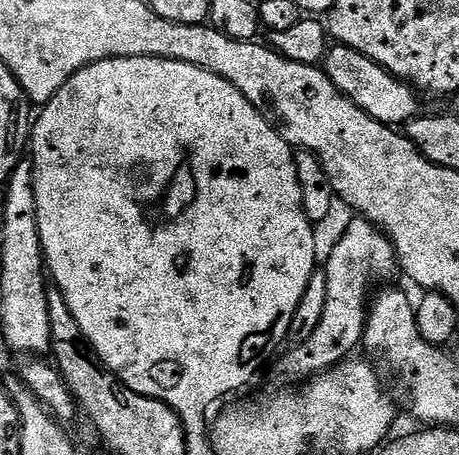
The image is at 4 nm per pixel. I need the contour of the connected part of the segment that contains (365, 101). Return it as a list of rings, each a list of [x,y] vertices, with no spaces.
[[[330,44],[329,50],[325,52],[323,68],[325,74],[331,79],[331,83],[339,87],[344,97],[351,99],[359,108],[367,111],[371,119],[379,123],[401,127],[422,112],[421,105],[417,102],[419,94],[413,86],[406,81],[400,81],[398,77],[391,76],[379,63],[367,59],[367,55],[351,47]]]

